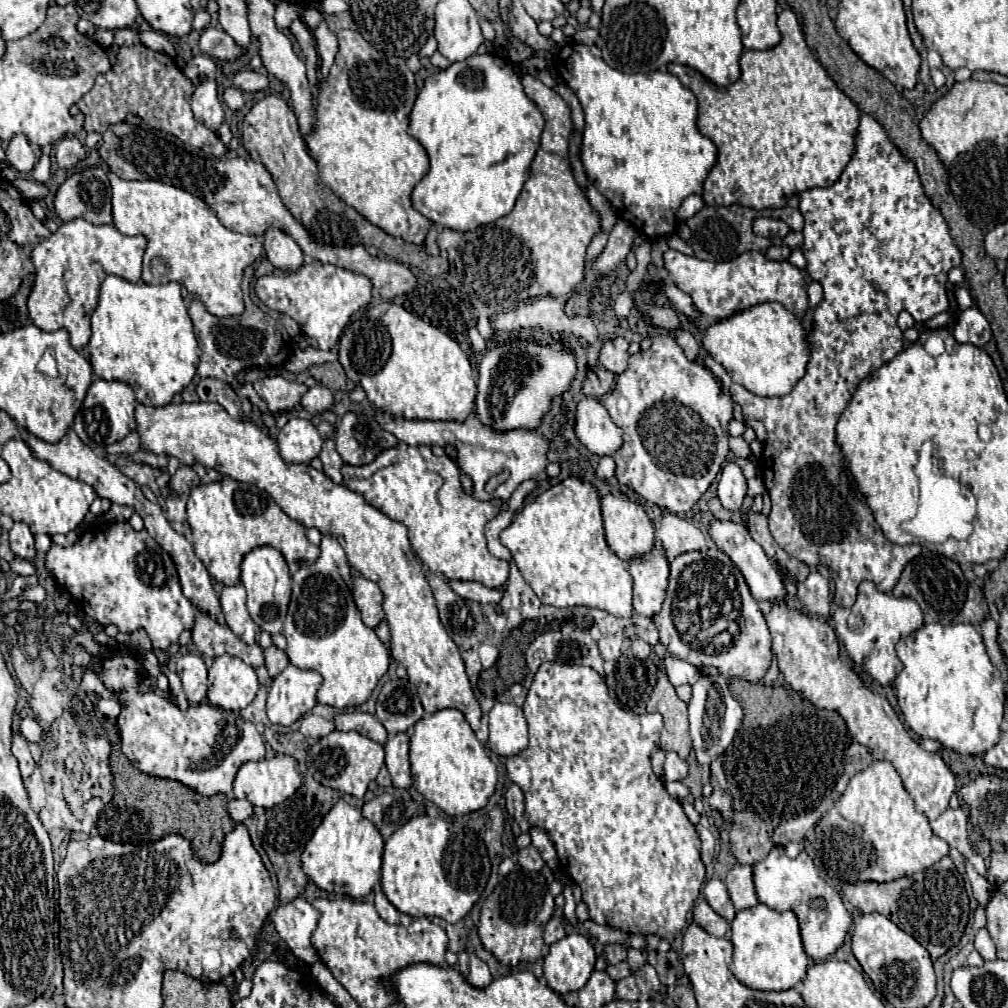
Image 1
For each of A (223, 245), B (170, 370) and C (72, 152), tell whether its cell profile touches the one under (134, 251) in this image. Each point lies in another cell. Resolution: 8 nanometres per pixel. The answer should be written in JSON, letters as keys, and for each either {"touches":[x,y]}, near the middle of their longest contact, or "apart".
{"A":{"touches":[132,235]},"B":{"touches":[98,297]},"C":"apart"}

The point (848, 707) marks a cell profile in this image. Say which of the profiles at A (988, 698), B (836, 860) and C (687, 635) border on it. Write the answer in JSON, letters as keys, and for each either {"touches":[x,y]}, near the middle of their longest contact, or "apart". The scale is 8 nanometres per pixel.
{"A":{"touches":[910,730]},"B":{"touches":[904,787]},"C":{"touches":[769,633]}}

